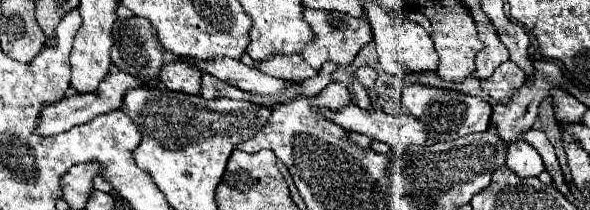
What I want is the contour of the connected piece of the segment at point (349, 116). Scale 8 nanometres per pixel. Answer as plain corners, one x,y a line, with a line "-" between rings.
348,105
342,111
324,111
328,119
346,131
364,133
376,141
400,149
400,145
426,145
426,125
410,115
388,115
382,111
362,111
358,105

